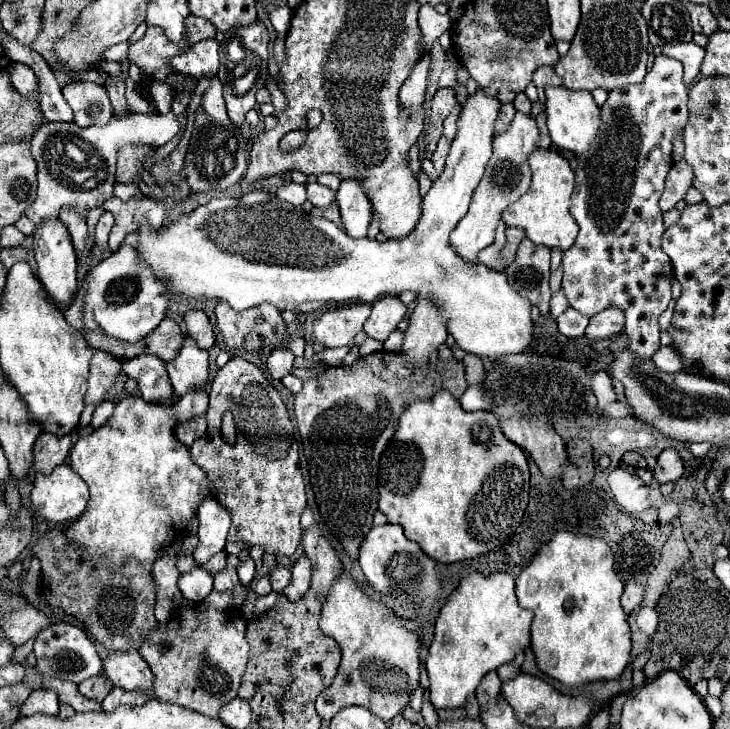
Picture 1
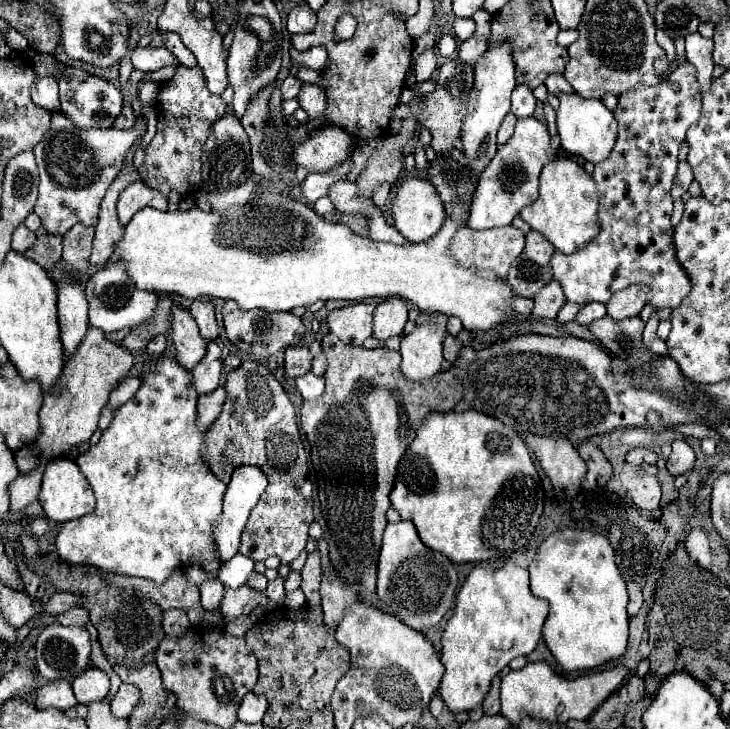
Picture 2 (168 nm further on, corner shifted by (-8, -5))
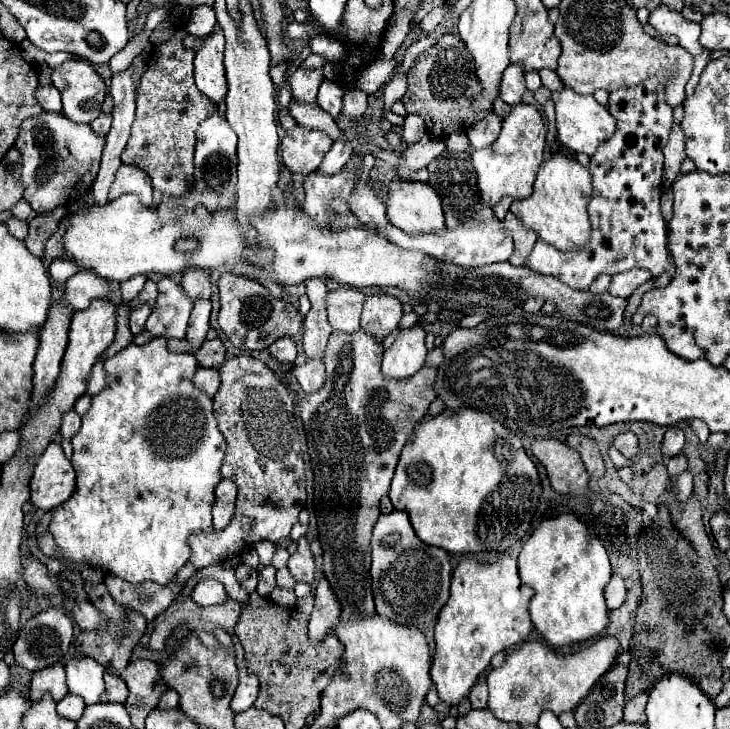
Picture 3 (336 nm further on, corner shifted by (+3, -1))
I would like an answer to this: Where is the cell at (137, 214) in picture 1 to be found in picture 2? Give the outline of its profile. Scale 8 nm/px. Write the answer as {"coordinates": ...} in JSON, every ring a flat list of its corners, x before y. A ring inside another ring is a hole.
{"coordinates":[[136,180,120,194,118,200,118,218,122,226,126,226,130,218,144,206,152,206,156,210,168,210,168,200,162,196,162,192,150,188,142,180]]}

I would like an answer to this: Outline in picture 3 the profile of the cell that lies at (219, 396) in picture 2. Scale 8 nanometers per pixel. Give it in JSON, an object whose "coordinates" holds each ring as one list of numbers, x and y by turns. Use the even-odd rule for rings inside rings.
{"coordinates":[[199,368,193,376,193,384,207,396,215,396,219,390,219,372,215,368]]}

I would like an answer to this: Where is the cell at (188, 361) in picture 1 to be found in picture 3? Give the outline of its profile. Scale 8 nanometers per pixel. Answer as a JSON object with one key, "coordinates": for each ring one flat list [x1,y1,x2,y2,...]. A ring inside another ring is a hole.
{"coordinates":[[169,276,159,280,157,288,159,288,157,304,147,320,145,330,151,336,165,336,165,338,183,340,193,304,185,296,185,292,181,292,181,286,175,284]]}

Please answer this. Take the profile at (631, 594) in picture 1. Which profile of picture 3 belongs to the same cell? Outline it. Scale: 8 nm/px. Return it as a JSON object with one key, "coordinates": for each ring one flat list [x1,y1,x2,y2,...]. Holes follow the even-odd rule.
{"coordinates":[[613,574,611,578,611,584,607,586,605,590,605,600,607,600,607,608,609,610,617,610,623,602,625,602,625,596,627,596,627,590,625,590,625,582,619,574]]}

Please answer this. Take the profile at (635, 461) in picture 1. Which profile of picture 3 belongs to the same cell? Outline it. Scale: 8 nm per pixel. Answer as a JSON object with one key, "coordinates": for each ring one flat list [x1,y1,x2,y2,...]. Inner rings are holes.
{"coordinates":[[623,432,613,440,613,446,627,458,635,458,639,454,639,444,637,444,637,436,633,432]]}

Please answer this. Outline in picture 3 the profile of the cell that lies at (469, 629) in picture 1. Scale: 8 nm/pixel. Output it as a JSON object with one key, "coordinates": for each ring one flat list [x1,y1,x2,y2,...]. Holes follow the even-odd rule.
{"coordinates":[[503,556,495,564,479,564,475,558,463,558,451,576,451,596,447,604,441,608,437,624,435,624,435,656,431,666,431,680,439,692,439,698,451,706,459,704,475,684,477,676,489,666,493,654,507,650,511,646,521,644,531,632,529,618,529,602,533,598,533,590,521,584,517,576,517,562,509,556]]}

